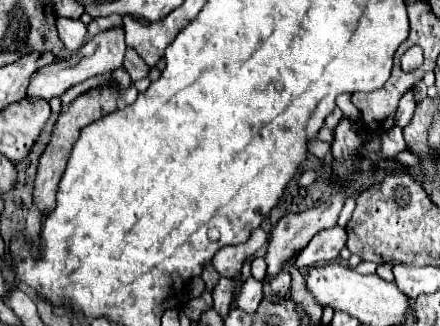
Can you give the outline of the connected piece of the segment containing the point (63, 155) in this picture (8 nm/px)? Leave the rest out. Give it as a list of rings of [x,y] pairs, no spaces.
[[[104,86],[104,88],[94,88],[90,92],[86,92],[84,96],[78,96],[70,108],[66,112],[60,114],[54,130],[52,130],[52,138],[44,150],[44,154],[40,156],[40,164],[38,164],[38,174],[36,174],[36,180],[34,180],[34,206],[38,208],[38,212],[42,216],[46,216],[48,212],[54,210],[54,204],[56,204],[56,190],[58,190],[58,182],[66,170],[66,162],[68,162],[68,156],[70,156],[70,150],[74,146],[74,142],[78,140],[80,136],[80,130],[88,124],[92,124],[94,120],[110,114],[116,110],[116,100],[118,100],[118,92],[110,86]]]

